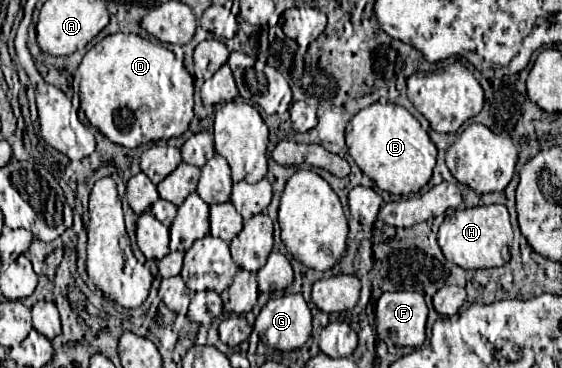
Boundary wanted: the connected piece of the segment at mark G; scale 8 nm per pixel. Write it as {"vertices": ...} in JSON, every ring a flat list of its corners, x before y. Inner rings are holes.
{"vertices":[[300,293,270,299,256,317,254,331,266,347,300,349,312,333,312,315]]}

